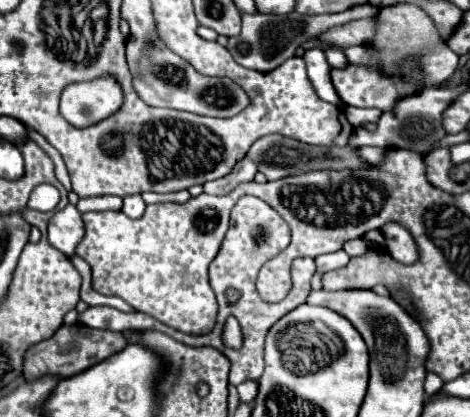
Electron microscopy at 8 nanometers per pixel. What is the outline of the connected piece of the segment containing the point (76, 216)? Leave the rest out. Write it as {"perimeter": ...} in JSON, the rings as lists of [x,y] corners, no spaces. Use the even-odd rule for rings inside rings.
{"perimeter":[[[67,205],[51,217],[51,227],[47,229],[48,241],[65,255],[75,255],[81,237],[85,235],[83,213],[75,205]]]}

